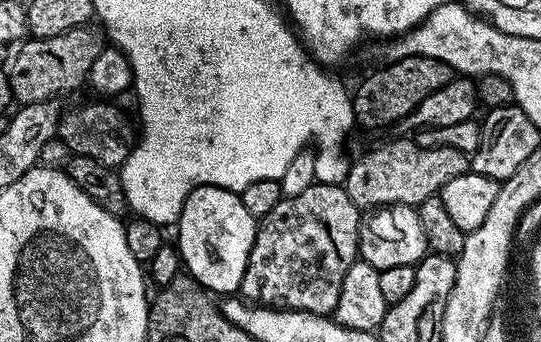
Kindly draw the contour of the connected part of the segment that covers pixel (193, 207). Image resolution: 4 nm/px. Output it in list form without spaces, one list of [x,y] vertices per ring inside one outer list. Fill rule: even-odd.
[[[201,184],[191,190],[175,225],[175,247],[181,253],[184,271],[210,293],[236,293],[247,270],[258,223],[258,217],[247,214],[247,206],[243,206],[240,195],[229,188]]]

